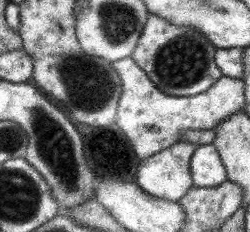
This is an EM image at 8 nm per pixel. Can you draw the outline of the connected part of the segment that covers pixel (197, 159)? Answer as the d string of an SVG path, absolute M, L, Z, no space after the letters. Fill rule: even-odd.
M212 144L196 146L188 170L192 187L215 187L226 181L224 166Z

